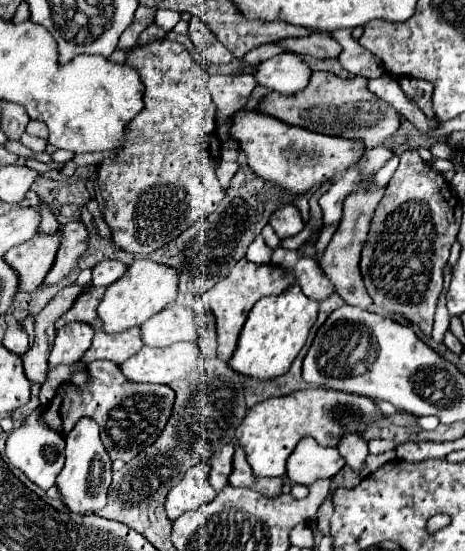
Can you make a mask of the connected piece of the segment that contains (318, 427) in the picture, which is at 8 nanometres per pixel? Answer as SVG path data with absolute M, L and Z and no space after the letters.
M315 387L253 405L241 419L235 439L245 449L247 463L255 477L281 477L287 457L303 437L315 437L315 441L325 447L337 447L339 435L347 431L357 433L359 421L367 421L369 425L377 421L377 407L369 397Z

